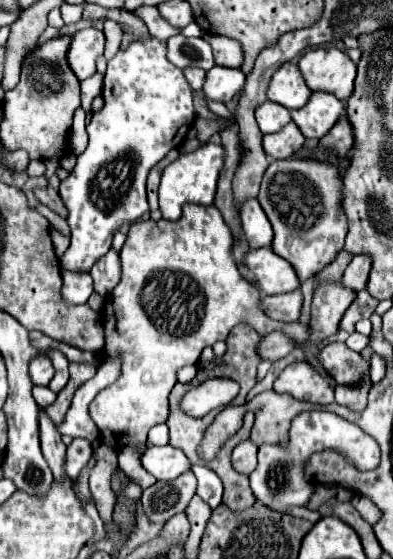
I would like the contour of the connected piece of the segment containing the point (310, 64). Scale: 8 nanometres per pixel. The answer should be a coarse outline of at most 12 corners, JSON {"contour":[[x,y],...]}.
{"contour":[[337,48],[305,52],[297,66],[313,92],[351,96],[357,66]]}

